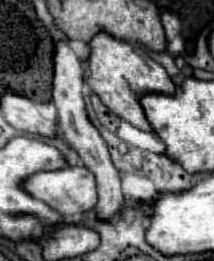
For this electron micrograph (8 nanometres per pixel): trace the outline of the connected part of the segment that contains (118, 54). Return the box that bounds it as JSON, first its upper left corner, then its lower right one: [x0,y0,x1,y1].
[84,31,174,131]

